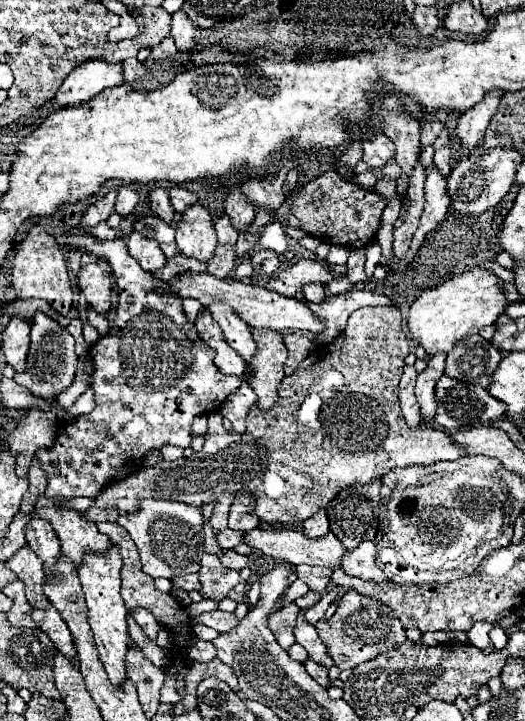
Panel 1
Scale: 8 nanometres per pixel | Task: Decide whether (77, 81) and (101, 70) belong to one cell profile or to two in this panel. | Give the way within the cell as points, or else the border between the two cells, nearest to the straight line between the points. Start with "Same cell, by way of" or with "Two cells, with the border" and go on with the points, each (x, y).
Same cell, by way of (89, 75)

